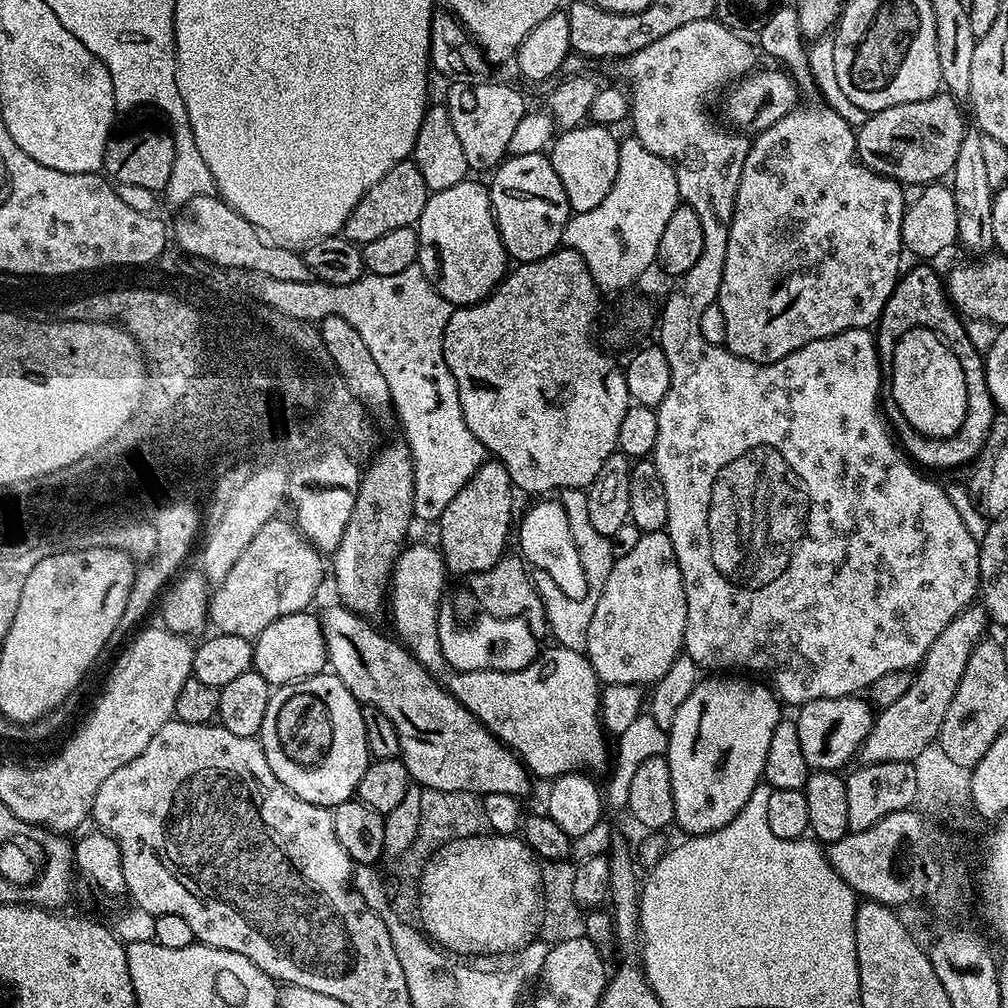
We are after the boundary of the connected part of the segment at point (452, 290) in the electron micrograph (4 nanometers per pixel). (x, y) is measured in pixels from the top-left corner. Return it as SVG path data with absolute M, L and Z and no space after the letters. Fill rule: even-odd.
M465 178L458 186L450 186L450 190L431 193L420 215L420 223L415 225L420 247L418 266L436 287L438 294L453 306L477 304L479 300L486 299L490 293L495 292L510 268L510 257L492 213L488 188L472 179L476 178Z

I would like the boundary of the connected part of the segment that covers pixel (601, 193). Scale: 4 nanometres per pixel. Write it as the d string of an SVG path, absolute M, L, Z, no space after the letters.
M585 122L579 128L563 129L550 145L552 165L558 170L558 178L562 178L562 190L566 190L573 213L594 210L610 194L614 178L618 178L620 140L612 132L611 127Z

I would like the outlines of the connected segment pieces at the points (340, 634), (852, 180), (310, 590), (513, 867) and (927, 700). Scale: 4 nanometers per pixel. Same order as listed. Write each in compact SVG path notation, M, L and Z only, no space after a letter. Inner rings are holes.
M339 602L333 604L333 608L319 613L328 655L327 667L361 705L382 710L382 714L386 714L386 718L394 722L394 730L398 730L400 743L399 759L403 760L409 777L422 789L473 792L480 798L486 794L510 794L524 798L531 790L534 780L519 756L506 747L496 733L490 731L481 720L474 718L474 714L470 714L470 710L462 706L462 702L452 697L447 687L441 681L439 684L432 677L435 675L419 664L399 639L391 635L383 636L372 625L375 623L371 619L350 611Z
M804 104L792 109L792 112L774 126L755 133L754 139L748 145L746 162L742 166L742 178L738 182L738 194L734 202L734 218L730 222L730 242L726 242L726 266L722 270L722 286L718 303L722 310L722 318L726 318L726 338L724 344L729 352L759 364L778 362L786 358L786 354L794 354L802 346L815 340L830 338L834 334L842 334L851 328L871 329L877 323L886 306L887 299L896 286L897 273L876 272L876 264L892 264L896 256L892 252L902 248L902 218L904 217L905 203L903 190L897 181L888 176L880 176L872 172L856 154L857 129L842 118L827 104Z
M283 518L266 522L266 526L262 526L262 530L254 534L250 546L242 550L242 558L238 558L238 562L230 566L230 574L226 574L226 578L215 585L208 605L211 627L216 627L213 629L217 633L225 632L255 641L262 634L262 630L270 626L270 622L278 622L278 618L286 618L286 614L305 611L311 605L308 603L315 598L323 576L326 576L325 557L300 533L295 523L288 521L287 524Z
M485 834L451 840L427 857L425 864L428 865L420 876L422 928L441 949L452 954L457 952L455 955L460 958L505 954L513 952L518 942L528 940L530 932L536 931L536 893L542 889L542 864L519 835Z
M972 604L956 615L954 621L938 634L921 661L910 689L894 704L881 709L873 719L871 732L858 753L863 763L912 762L931 742L933 745L939 737L942 720L953 701L973 646L985 639L986 626L989 627L989 624L985 609L981 605Z

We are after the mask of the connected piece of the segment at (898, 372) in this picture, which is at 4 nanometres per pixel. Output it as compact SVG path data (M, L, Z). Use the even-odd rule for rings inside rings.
M926 328L909 330L898 338L892 360L892 398L914 430L924 437L947 439L966 418L966 385L958 362L940 335Z

